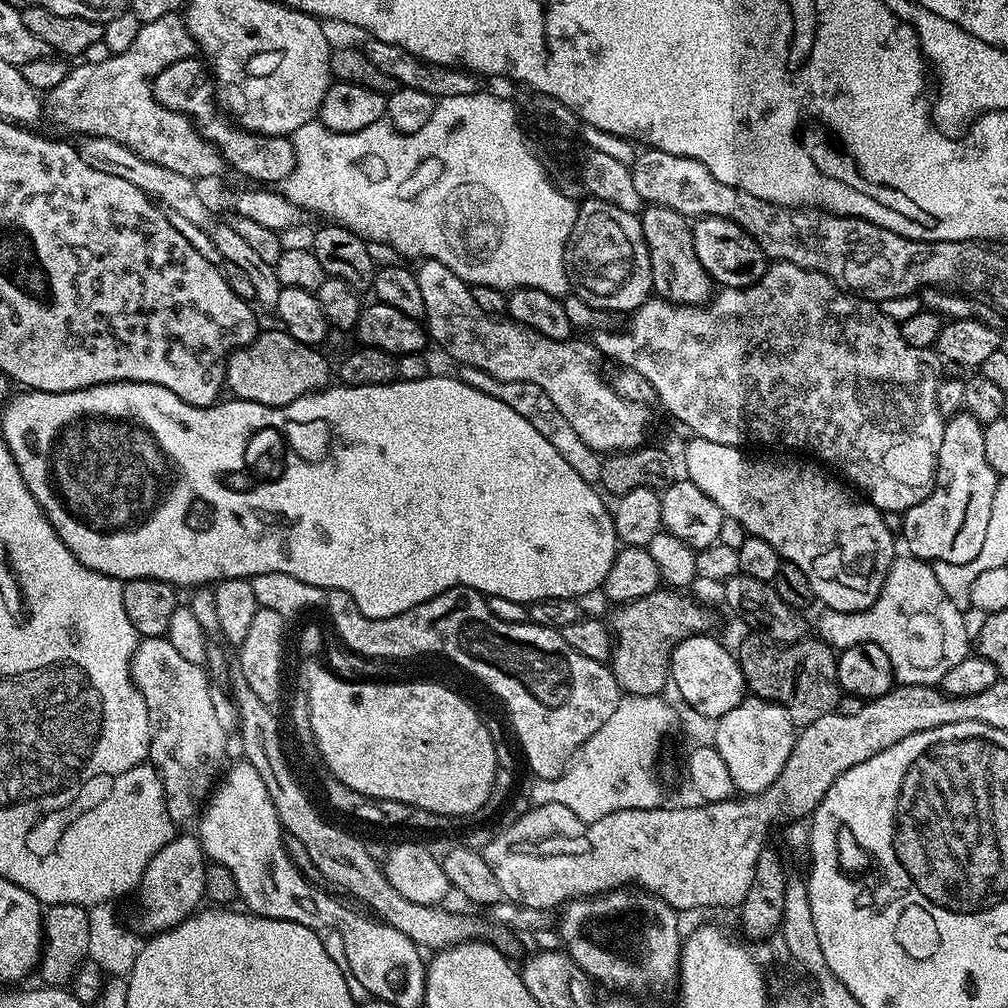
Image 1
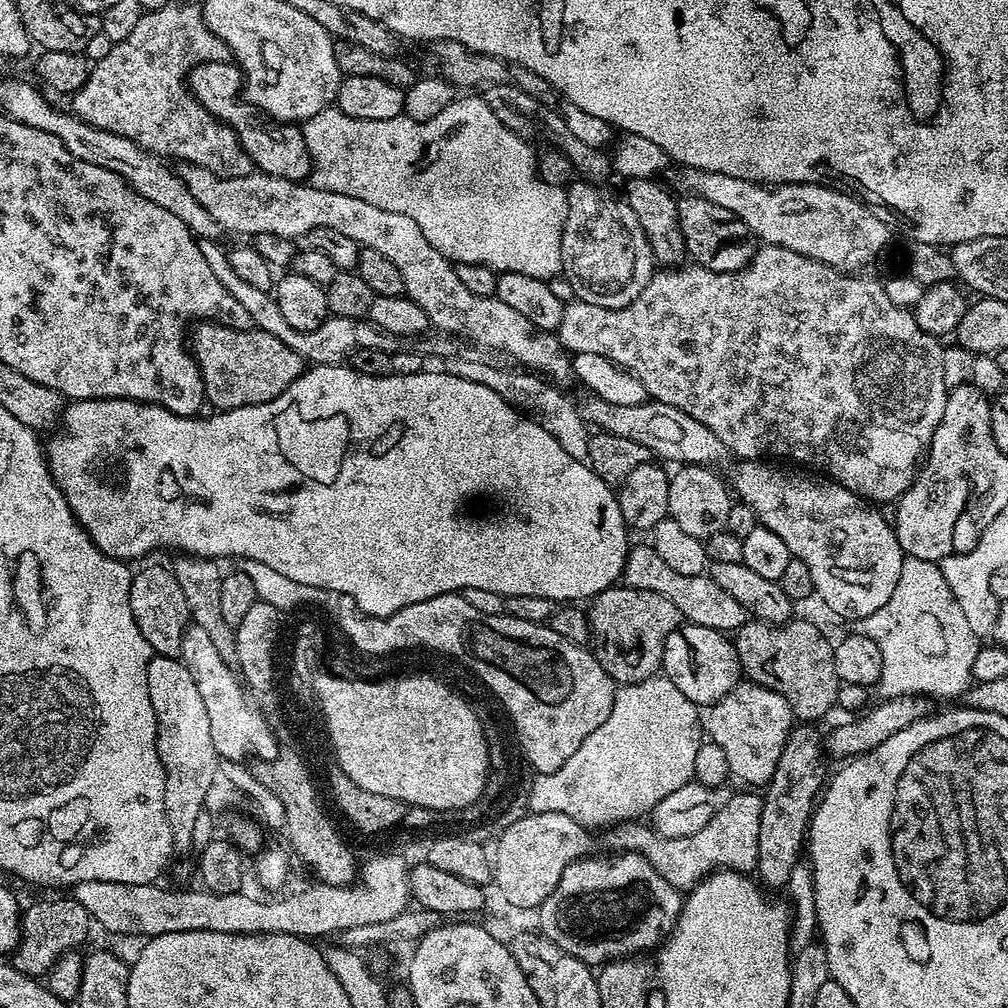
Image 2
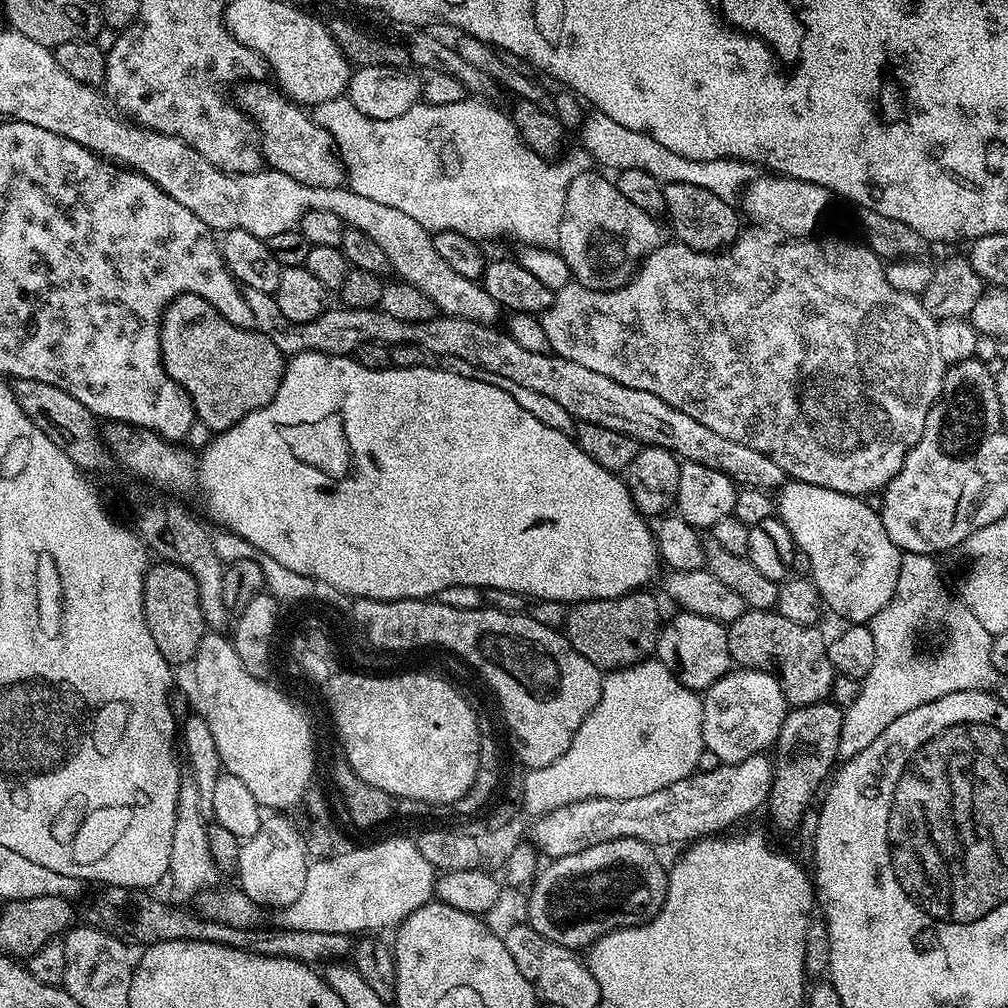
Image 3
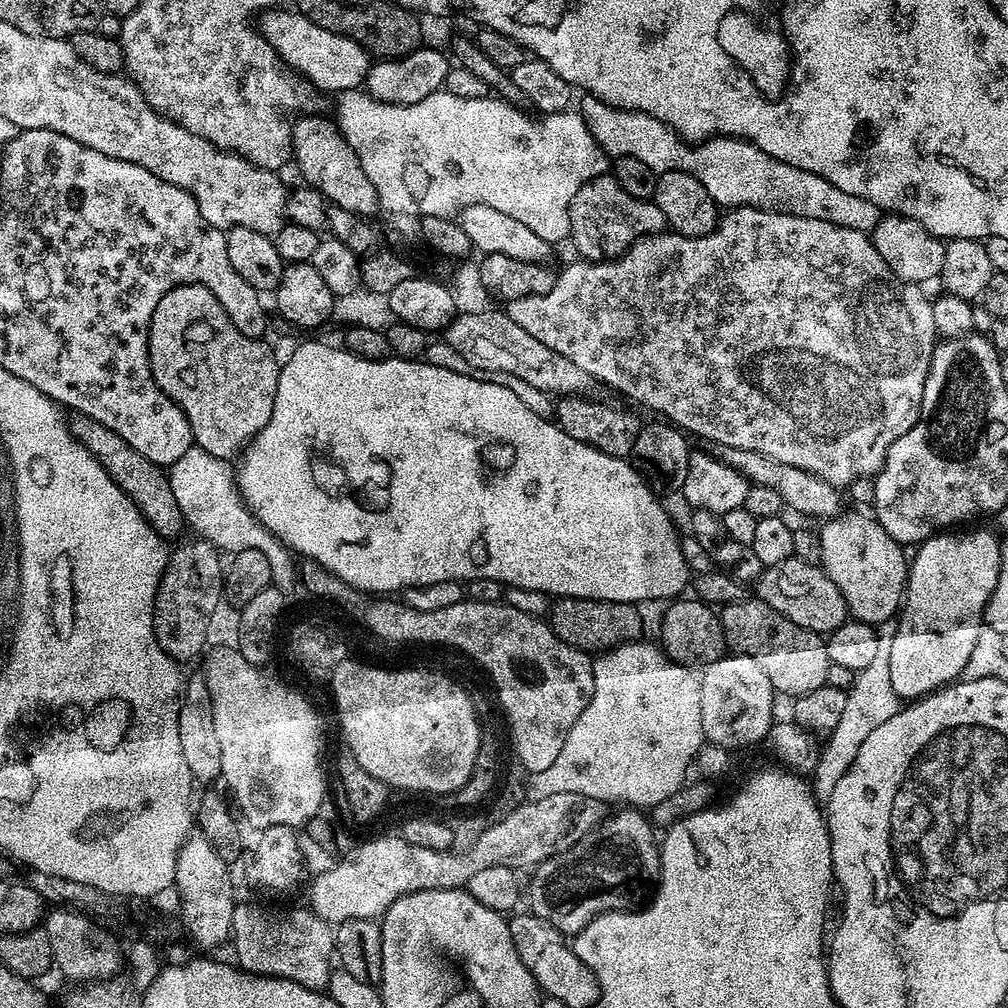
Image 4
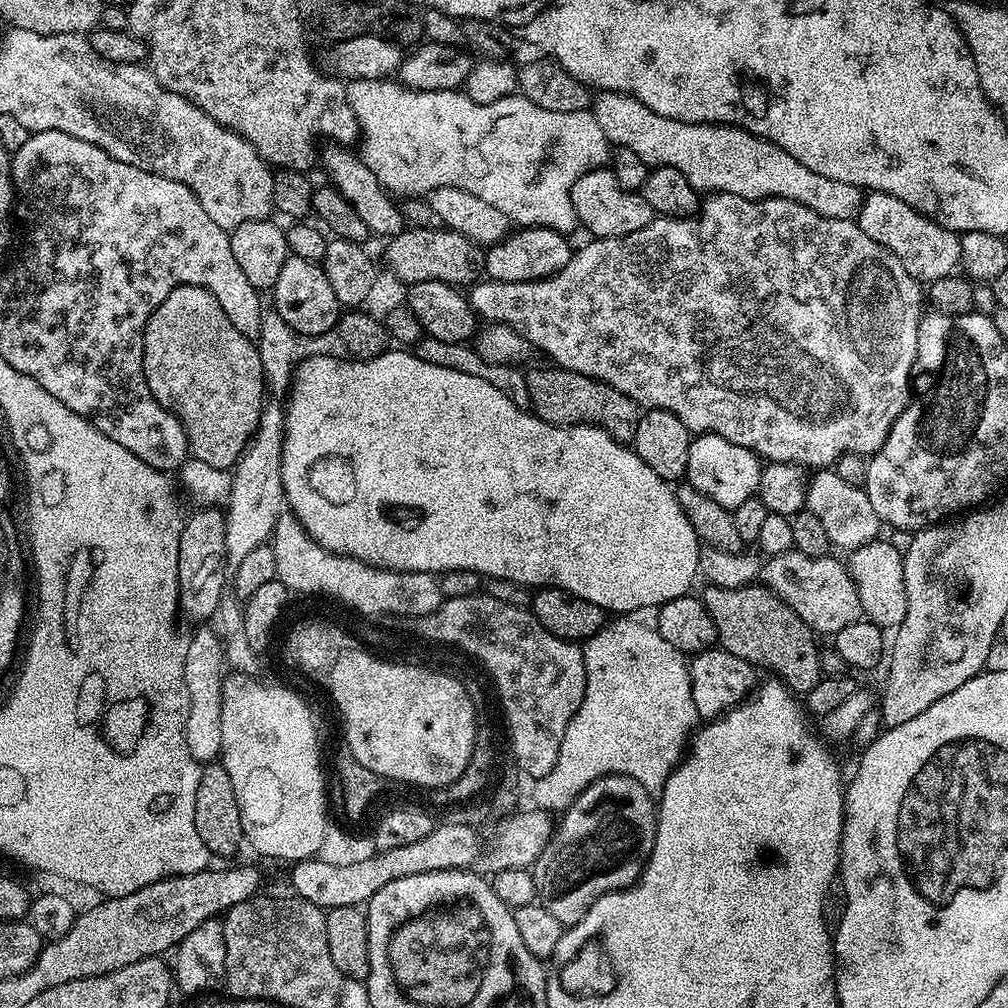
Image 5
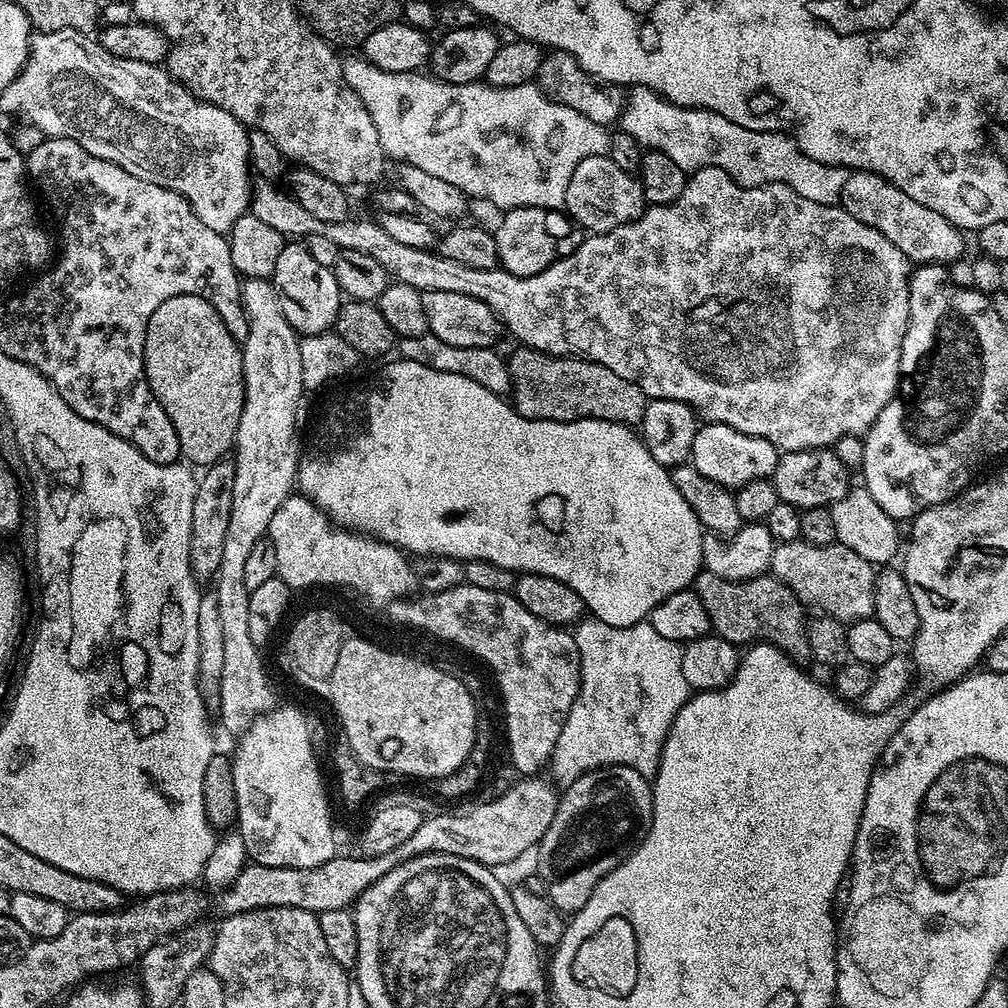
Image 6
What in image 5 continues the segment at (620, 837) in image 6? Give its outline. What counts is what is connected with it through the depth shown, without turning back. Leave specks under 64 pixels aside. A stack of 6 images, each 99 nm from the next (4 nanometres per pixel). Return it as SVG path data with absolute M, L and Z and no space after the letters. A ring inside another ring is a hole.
M603 776L590 782L590 786L578 794L576 801L563 809L561 816L564 817L555 825L546 850L542 850L530 869L536 887L536 900L550 910L560 924L571 926L584 917L586 910L590 910L598 898L632 887L644 873L648 855L652 853L656 841L657 815L658 804L653 793L648 792L642 782L634 782L634 778Z

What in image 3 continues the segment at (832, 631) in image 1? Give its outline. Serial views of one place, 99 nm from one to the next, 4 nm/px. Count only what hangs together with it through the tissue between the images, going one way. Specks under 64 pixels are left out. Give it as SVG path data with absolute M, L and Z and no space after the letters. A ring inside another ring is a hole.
M913 552L900 557L900 581L894 598L870 621L876 651L874 666L862 682L857 701L844 708L844 725L838 742L841 761L862 754L894 718L902 718L902 714L910 714L910 710L918 710L918 706L926 706L926 702L946 698L946 694L995 689L1002 679L990 660L993 637L983 629L978 618L966 610L959 610L949 618L948 633L933 656L916 653L916 631L927 622L928 616L940 620L948 612L948 596L936 562L936 556Z

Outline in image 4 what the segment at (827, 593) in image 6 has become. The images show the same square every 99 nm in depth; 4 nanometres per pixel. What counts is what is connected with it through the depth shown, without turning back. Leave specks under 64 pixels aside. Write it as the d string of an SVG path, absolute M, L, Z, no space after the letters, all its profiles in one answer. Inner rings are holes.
M792 555L786 562L769 564L761 571L759 580L755 581L755 599L766 602L782 618L790 618L794 626L802 626L802 630L827 634L838 630L850 618L846 598L842 598L842 590L830 582L820 564L811 565L802 562Z

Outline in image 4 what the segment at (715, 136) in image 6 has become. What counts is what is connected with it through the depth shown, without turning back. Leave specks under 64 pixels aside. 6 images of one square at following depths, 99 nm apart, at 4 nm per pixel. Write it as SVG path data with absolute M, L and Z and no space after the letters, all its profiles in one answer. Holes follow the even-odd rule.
M585 95L584 101L578 105L580 117L586 122L586 130L590 130L590 134L594 138L594 142L598 142L598 146L602 146L602 150L610 158L618 156L629 156L630 158L638 158L638 162L650 166L650 170L654 170L658 174L661 172L685 172L694 178L698 178L698 182L702 182L702 186L706 186L706 190L710 194L710 198L714 198L714 202L724 210L734 208L761 208L767 212L789 212L792 216L801 216L802 218L814 218L818 222L830 222L834 226L846 226L846 230L858 230L859 232L871 232L876 228L876 223L880 221L882 210L878 206L874 206L874 202L866 202L866 198L858 198L858 194L846 194L846 190L842 190L839 186L834 186L834 182L826 182L826 178L818 178L818 174L810 174L806 170L798 170L798 166L790 166L786 162L778 162L778 158L770 158L770 154L766 154L766 150L758 150L758 146L754 146L748 140L734 140L730 136L717 136L711 140L692 143L682 140L680 135L669 128L658 118L654 118L650 114L642 114L641 112L631 112L625 108L615 108L606 102L602 102L596 96Z

